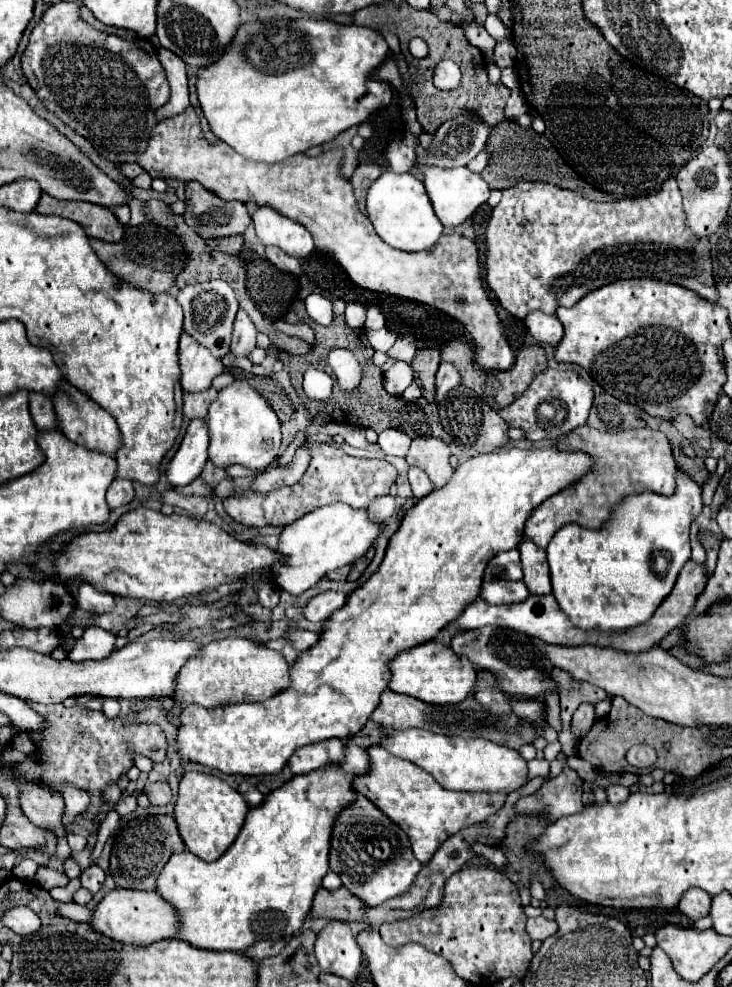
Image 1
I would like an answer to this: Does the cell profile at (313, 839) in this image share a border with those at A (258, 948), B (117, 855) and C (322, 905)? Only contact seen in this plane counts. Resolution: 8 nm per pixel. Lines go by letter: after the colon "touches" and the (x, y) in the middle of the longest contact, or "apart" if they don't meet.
A: touches (264, 939)
B: touches (165, 864)
C: touches (313, 901)

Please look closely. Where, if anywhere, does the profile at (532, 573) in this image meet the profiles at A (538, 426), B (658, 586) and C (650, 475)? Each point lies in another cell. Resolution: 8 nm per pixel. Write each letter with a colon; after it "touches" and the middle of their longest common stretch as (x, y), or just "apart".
A: apart
B: touches (549, 571)
C: touches (534, 543)

